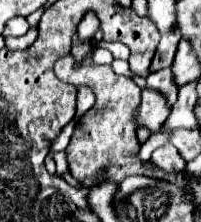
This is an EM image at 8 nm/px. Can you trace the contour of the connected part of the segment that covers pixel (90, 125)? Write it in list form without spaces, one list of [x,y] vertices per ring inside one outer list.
[[[65,56],[57,62],[57,76],[75,86],[89,86],[95,94],[95,104],[89,112],[81,116],[67,146],[67,162],[69,172],[77,180],[103,176],[105,182],[121,182],[133,174],[149,174],[153,166],[139,160],[139,142],[137,142],[137,126],[133,120],[133,112],[139,106],[141,88],[127,76],[117,76],[111,66],[93,66],[87,56],[81,68],[73,68],[73,58]]]

